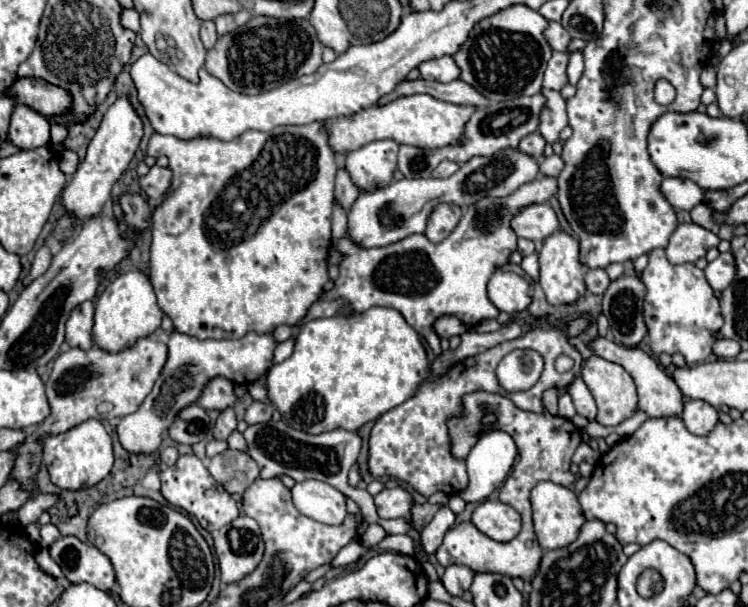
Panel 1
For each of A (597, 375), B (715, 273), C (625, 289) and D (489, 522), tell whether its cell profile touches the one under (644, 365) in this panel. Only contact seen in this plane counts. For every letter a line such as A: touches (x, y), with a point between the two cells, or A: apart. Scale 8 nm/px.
A: touches (626, 371)
B: apart
C: touches (623, 344)
D: apart

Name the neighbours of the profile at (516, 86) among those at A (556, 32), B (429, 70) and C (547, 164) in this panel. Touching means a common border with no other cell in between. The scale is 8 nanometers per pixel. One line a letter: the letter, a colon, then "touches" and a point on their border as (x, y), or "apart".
A: touches (546, 38)
B: touches (457, 66)
C: apart

